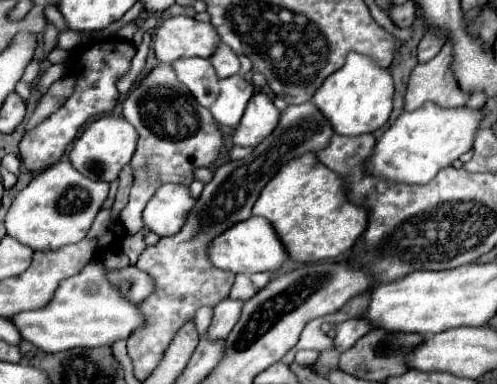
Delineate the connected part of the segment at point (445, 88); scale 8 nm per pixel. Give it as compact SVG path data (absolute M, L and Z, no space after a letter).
M444 45L442 51L432 61L414 67L404 95L404 111L420 109L428 101L444 109L466 105L468 95L458 87L456 79L452 77L450 63L452 47Z

